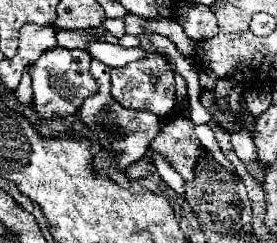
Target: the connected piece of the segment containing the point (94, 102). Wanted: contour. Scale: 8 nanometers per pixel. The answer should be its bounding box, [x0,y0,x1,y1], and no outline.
[78,60,162,170]

